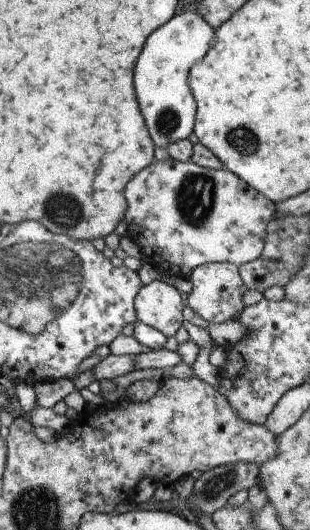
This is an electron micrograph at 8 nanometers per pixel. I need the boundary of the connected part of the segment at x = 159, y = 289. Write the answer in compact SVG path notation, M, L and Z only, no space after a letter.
M159 279L141 285L134 296L137 322L156 328L166 337L174 335L181 325L184 304L181 302L180 289Z

